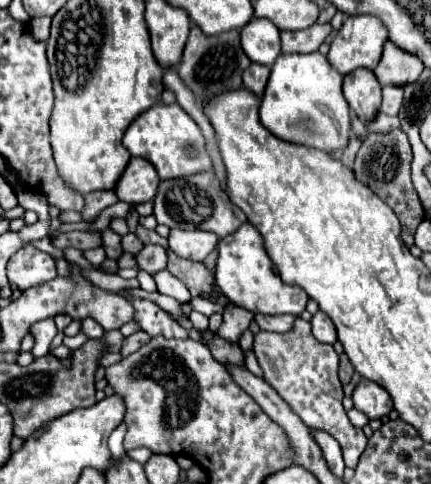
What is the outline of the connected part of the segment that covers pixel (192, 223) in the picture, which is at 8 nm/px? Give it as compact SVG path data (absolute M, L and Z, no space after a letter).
M202 172L188 178L160 182L158 194L154 198L154 216L158 224L164 224L168 228L212 230L220 238L236 232L246 222L244 212L236 204L232 204L230 198L222 192L214 172Z

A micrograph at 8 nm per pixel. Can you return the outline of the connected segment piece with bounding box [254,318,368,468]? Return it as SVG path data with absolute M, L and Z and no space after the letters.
M296 318L292 330L288 332L258 332L254 336L254 354L264 370L266 382L276 388L282 398L286 398L290 408L304 420L306 426L330 432L340 442L346 466L356 468L368 438L360 428L354 428L350 424L342 406L344 392L338 378L338 354L334 352L334 348L330 344L314 340L310 322Z

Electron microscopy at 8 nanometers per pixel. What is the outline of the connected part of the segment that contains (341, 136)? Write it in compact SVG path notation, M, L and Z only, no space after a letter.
M320 52L278 56L262 96L260 122L284 142L316 148L328 154L346 148L350 140L352 112L342 96L342 76L330 68L326 56Z

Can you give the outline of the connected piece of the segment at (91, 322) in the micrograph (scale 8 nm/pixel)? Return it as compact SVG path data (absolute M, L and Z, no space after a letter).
M86 318L82 322L82 332L88 336L88 338L102 338L104 336L104 328L94 320L94 318Z

